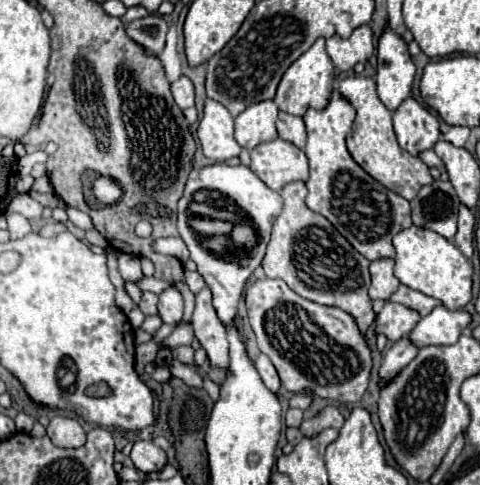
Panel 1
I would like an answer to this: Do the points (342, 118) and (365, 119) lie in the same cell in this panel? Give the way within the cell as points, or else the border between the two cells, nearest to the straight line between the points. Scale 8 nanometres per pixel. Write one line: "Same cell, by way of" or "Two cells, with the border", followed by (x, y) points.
Two cells, with the border (335, 87), (344, 98), (348, 99), (348, 102), (352, 104), (356, 111), (352, 129), (346, 138), (348, 152), (370, 174)

